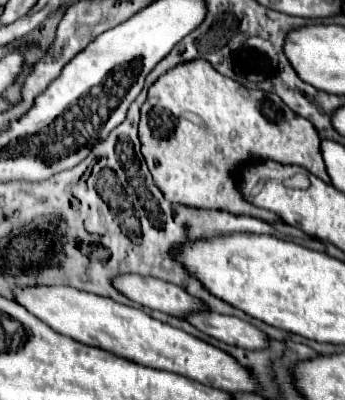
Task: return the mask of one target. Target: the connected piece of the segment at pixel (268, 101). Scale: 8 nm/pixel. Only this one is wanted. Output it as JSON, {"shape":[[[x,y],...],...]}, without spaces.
{"shape":[[[193,59],[169,69],[161,75],[147,93],[147,99],[141,107],[141,123],[139,123],[139,139],[141,139],[141,153],[153,173],[153,179],[167,179],[155,181],[155,185],[163,191],[169,201],[179,201],[187,207],[199,209],[219,209],[235,215],[249,215],[263,221],[281,221],[275,213],[267,209],[259,209],[243,199],[237,191],[235,181],[243,163],[273,159],[283,165],[301,165],[315,177],[329,183],[329,175],[325,171],[325,163],[319,149],[319,135],[315,127],[295,115],[275,93],[259,91],[259,89],[245,89],[237,81],[223,77],[213,65],[205,59]]]}

